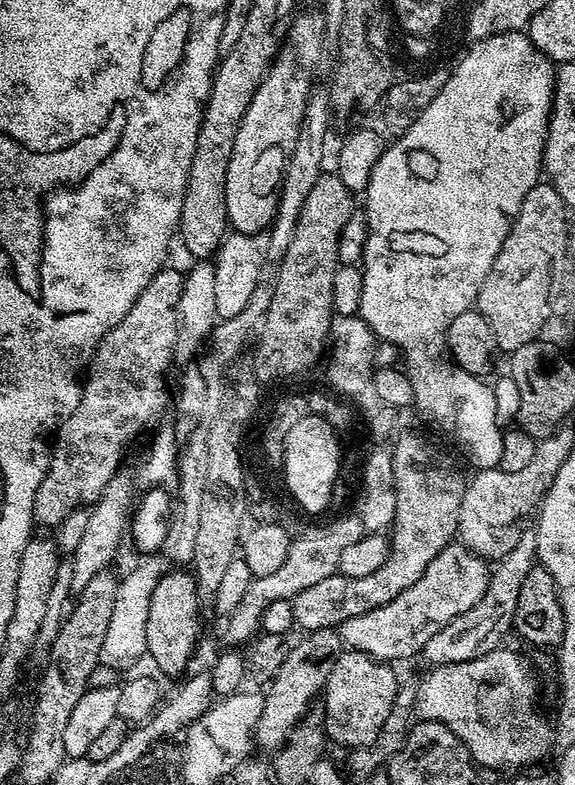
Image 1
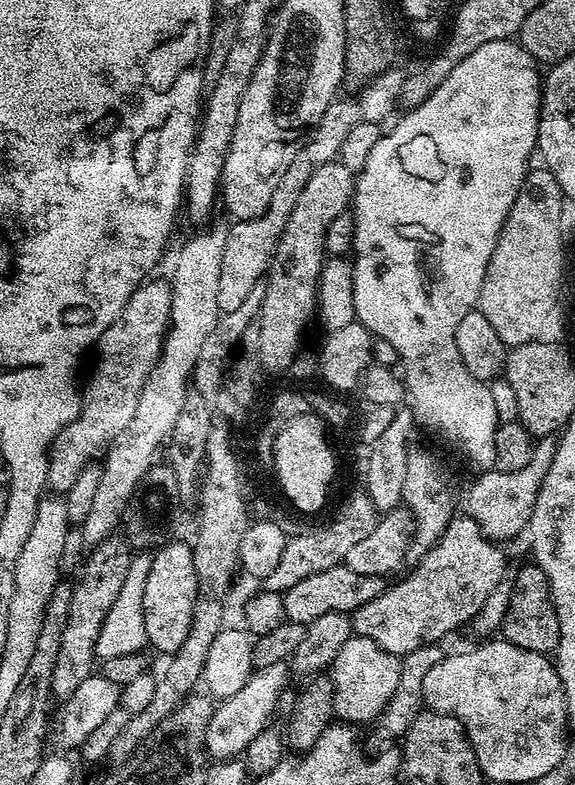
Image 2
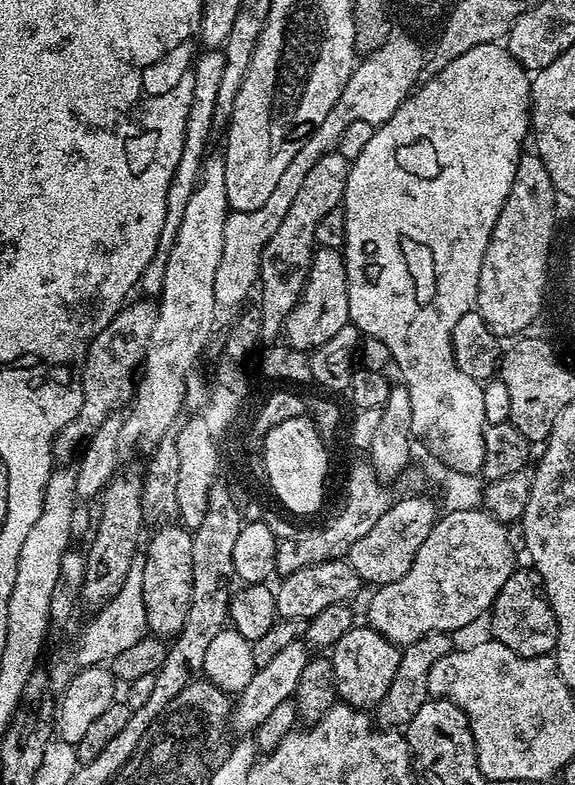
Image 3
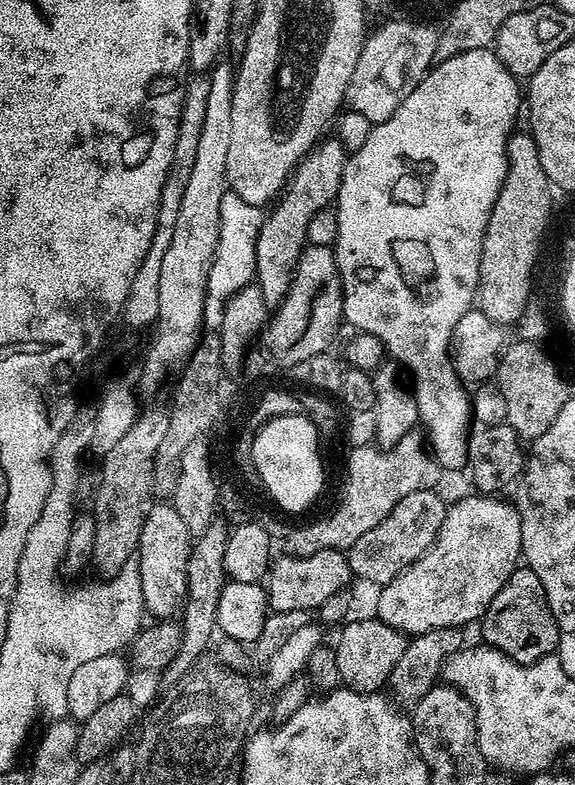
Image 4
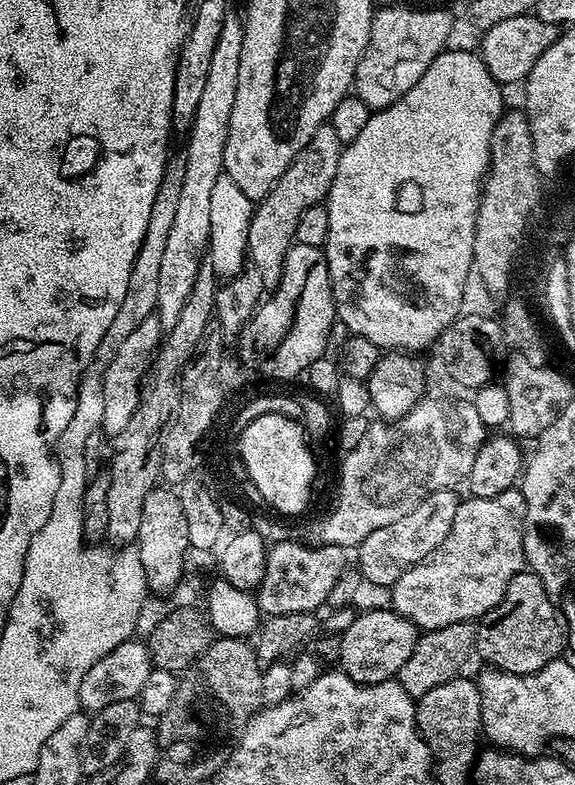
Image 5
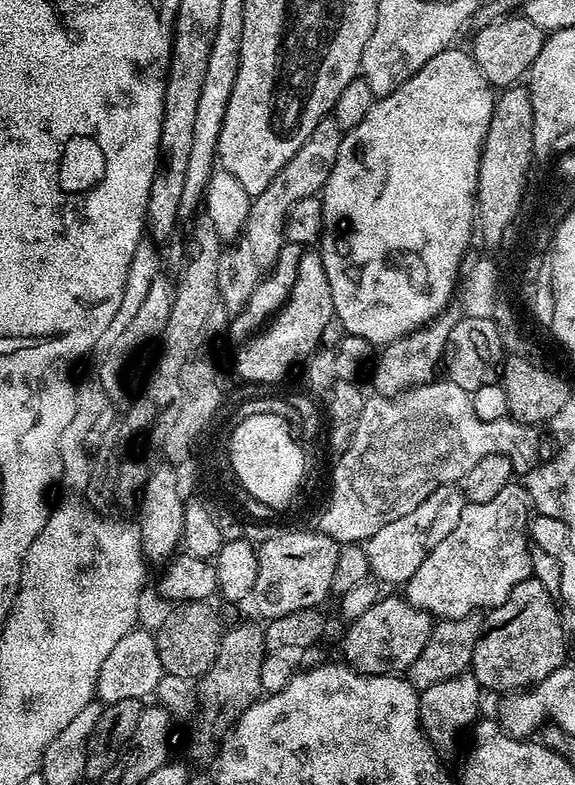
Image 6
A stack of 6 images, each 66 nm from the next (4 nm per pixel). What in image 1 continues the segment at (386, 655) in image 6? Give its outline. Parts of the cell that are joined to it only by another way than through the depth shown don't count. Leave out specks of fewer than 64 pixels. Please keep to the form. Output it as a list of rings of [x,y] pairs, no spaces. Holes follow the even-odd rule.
[[[341,651],[322,693],[326,734],[333,745],[341,744],[344,750],[368,750],[376,743],[382,726],[386,726],[396,693],[402,687],[392,668],[395,667],[391,663],[361,652]]]

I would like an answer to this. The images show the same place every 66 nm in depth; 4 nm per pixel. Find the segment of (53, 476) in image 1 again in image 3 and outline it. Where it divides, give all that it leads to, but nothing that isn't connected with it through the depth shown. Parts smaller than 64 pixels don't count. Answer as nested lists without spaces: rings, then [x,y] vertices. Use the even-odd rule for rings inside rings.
[[[139,299],[125,303],[120,313],[106,326],[106,330],[102,330],[90,342],[84,362],[80,365],[84,401],[76,417],[52,441],[52,455],[57,461],[71,461],[68,459],[77,455],[78,449],[98,430],[98,426],[102,426],[102,422],[106,422],[106,418],[119,409],[116,407],[120,400],[127,401],[133,395],[132,371],[136,372],[143,365],[157,311],[157,305],[151,299]]]

